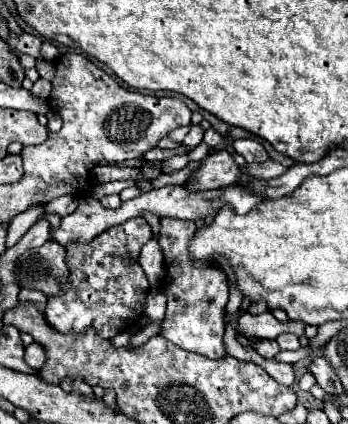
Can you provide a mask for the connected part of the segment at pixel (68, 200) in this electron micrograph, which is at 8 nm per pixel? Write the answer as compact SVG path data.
M64 195L52 200L44 206L45 212L42 219L47 219L50 214L56 214L62 218L73 213L76 210L78 203L74 202L75 198L76 197L73 195Z

